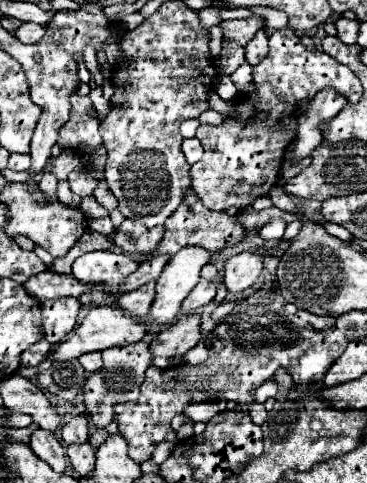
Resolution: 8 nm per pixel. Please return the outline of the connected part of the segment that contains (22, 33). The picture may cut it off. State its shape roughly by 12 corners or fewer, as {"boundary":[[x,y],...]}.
{"boundary":[[23,22],[17,28],[17,38],[23,44],[41,40],[43,26]]}

